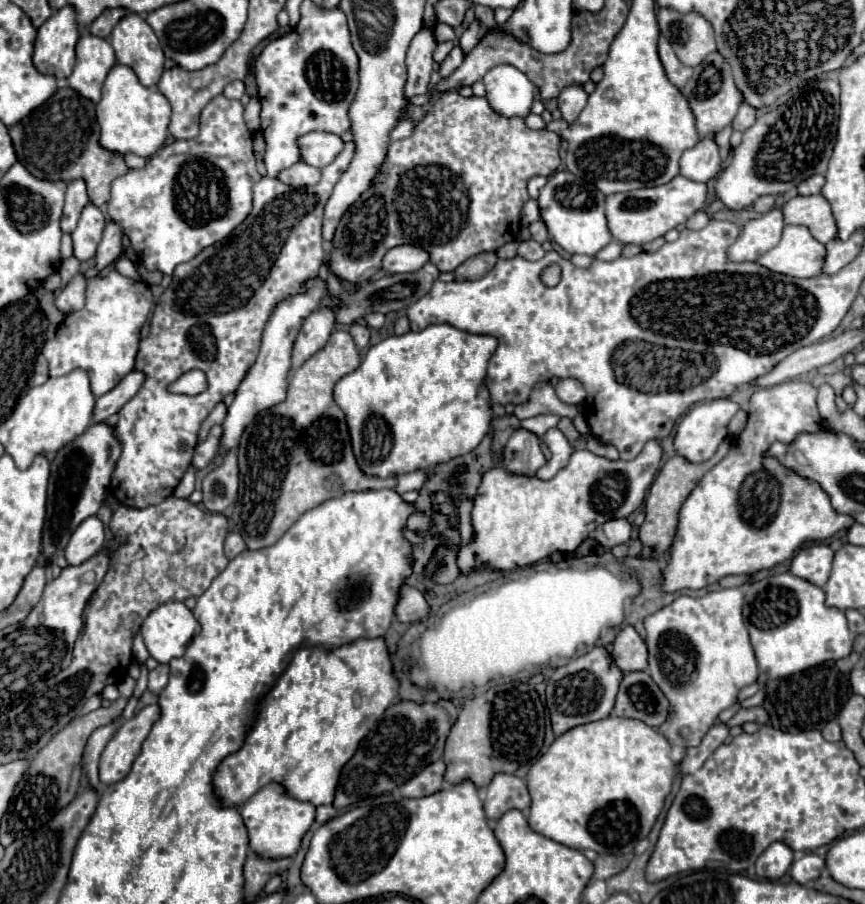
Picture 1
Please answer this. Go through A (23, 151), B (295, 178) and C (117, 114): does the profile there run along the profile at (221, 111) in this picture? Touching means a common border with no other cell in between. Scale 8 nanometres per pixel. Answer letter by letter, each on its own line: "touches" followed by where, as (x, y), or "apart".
A: touches (112, 183)
B: apart
C: touches (159, 150)

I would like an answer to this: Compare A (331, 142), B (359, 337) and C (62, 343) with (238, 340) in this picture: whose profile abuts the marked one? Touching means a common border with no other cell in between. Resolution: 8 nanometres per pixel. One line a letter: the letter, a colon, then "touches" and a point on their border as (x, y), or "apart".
A: touches (336, 156)
B: apart
C: touches (138, 350)

